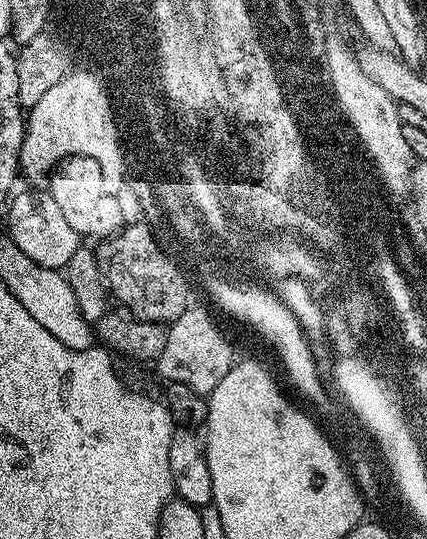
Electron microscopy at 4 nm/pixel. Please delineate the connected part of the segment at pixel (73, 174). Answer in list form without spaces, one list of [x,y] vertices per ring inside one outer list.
[[[74,157],[64,161],[49,182],[47,191],[52,196],[55,206],[63,210],[63,218],[67,218],[71,230],[75,230],[82,238],[94,236],[94,241],[104,241],[117,235],[126,223],[127,217],[121,209],[120,199],[104,192],[103,174],[100,172],[98,162],[91,158]]]

